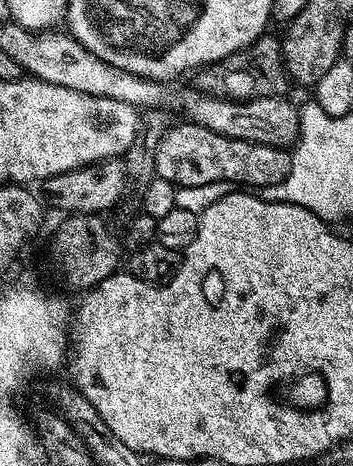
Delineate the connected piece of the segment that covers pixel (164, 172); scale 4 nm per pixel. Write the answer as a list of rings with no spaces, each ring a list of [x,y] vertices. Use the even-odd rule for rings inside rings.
[[[175,123],[163,134],[154,155],[156,175],[179,188],[228,182],[246,190],[253,190],[284,182],[284,178],[292,170],[292,158],[286,148],[224,138],[224,134],[204,130],[204,126],[181,123]]]

